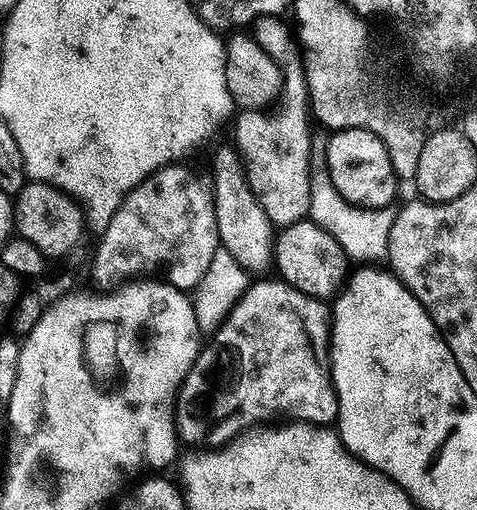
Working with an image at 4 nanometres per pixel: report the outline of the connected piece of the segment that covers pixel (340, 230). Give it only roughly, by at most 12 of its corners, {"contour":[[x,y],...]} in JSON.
{"contour":[[308,158],[311,222],[357,265],[382,262],[396,208],[353,206]]}

